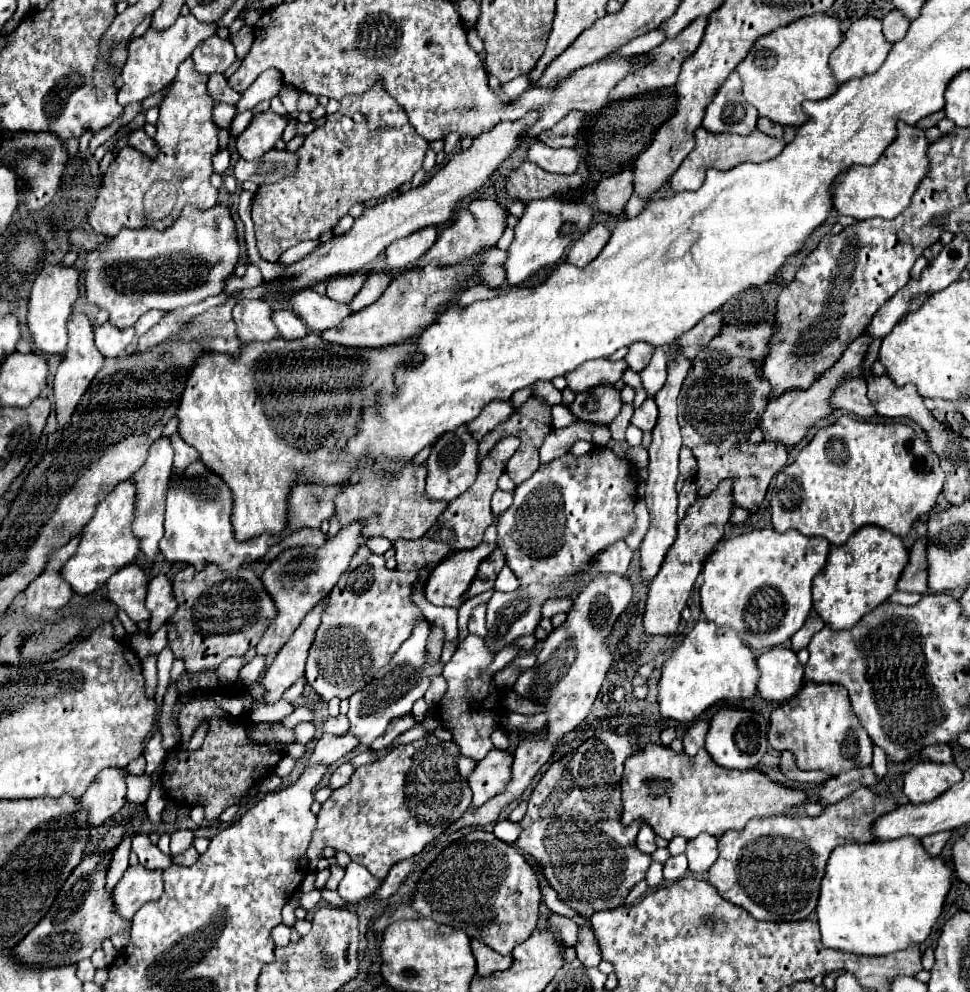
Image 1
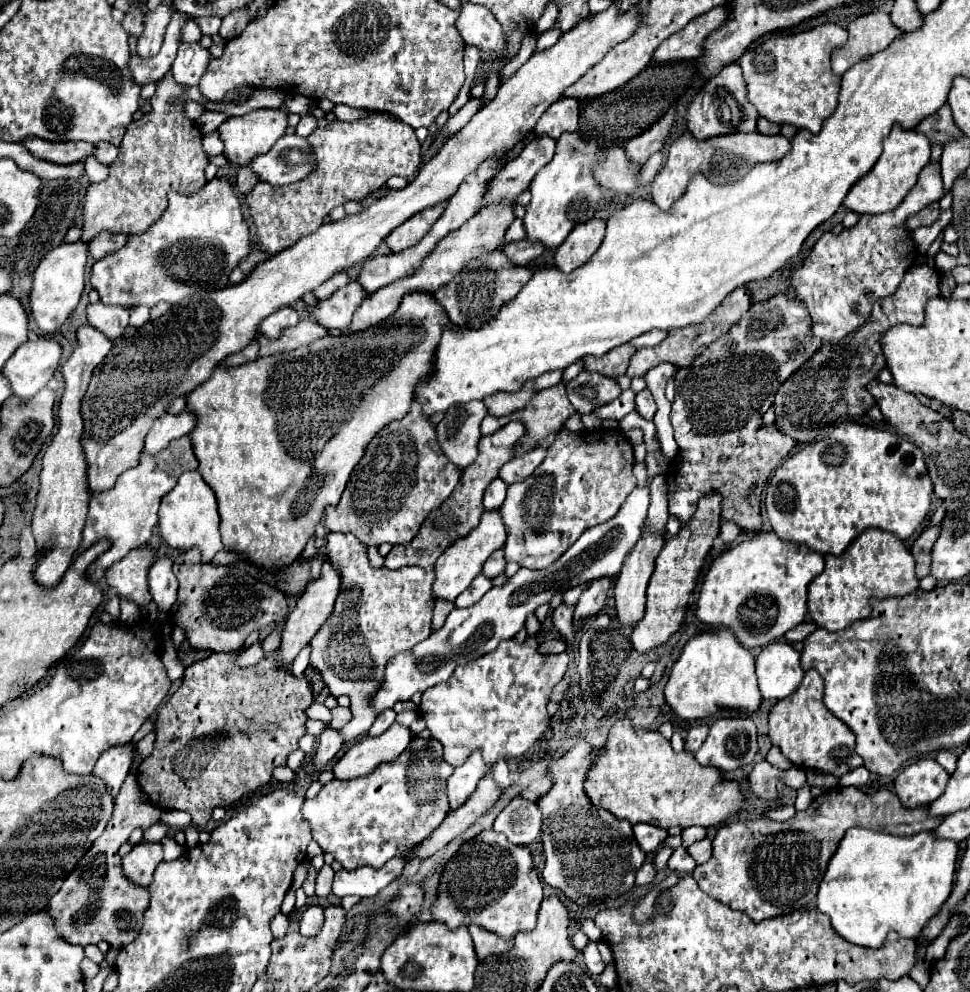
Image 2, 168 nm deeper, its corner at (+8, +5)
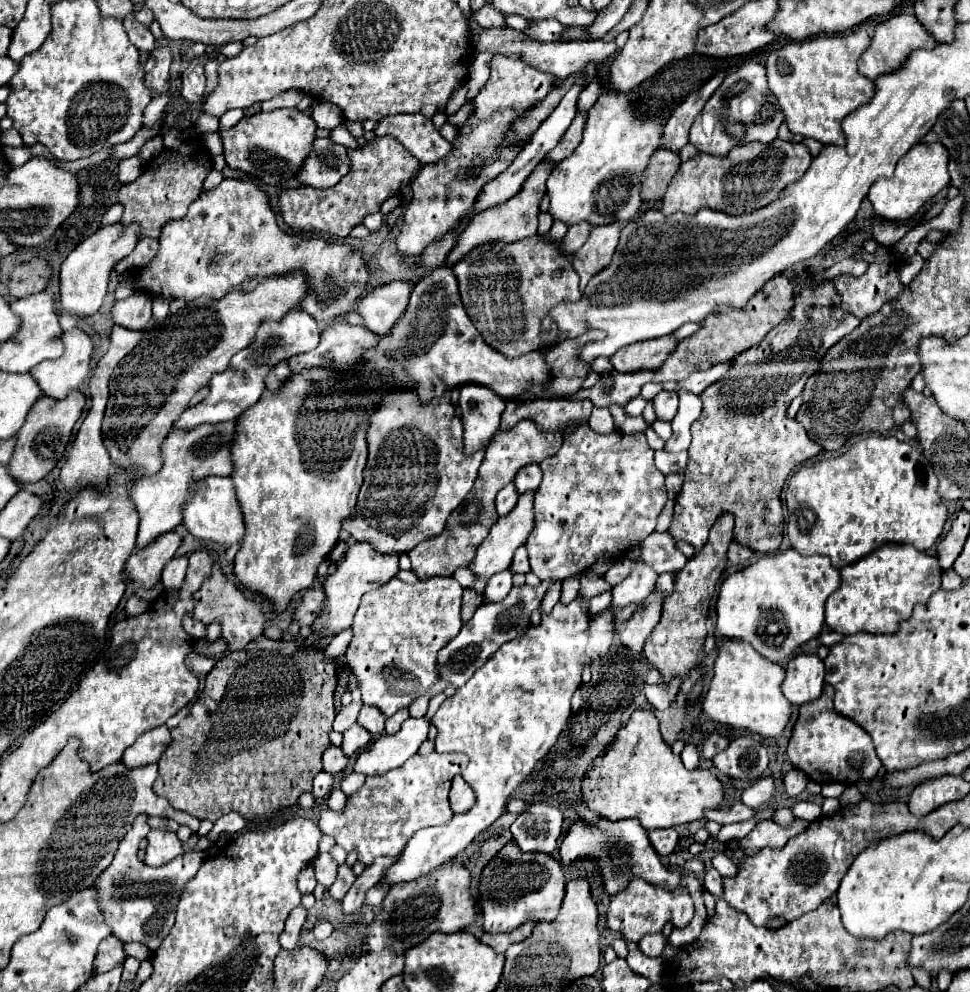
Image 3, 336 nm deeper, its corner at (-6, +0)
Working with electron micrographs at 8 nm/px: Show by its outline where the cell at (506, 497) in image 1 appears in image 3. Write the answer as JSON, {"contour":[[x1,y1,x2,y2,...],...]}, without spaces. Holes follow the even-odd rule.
{"contour":[[509,482,509,484,507,484,503,490,499,490,499,494,497,494,497,514,499,514,499,516,509,514,509,512,515,508,517,498,519,498,519,494,517,494,517,490,515,490,515,484]]}

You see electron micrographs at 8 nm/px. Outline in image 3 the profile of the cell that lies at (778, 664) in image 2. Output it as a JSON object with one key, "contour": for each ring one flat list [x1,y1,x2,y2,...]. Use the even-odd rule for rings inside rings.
{"contour":[[797,654,785,666,785,680,781,684,783,696,793,704,801,706,819,698,823,690,825,668,815,654]]}

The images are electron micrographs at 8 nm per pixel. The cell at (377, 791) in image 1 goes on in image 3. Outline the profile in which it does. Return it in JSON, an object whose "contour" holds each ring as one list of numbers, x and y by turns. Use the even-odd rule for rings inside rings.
{"contour":[[415,754,403,768,391,770,387,776,369,776,363,788,347,798,347,808,335,812,321,810,319,828,323,834,333,836,345,852,359,852,359,862,371,866,379,856,399,856,407,840,421,828,443,826,451,820,449,806,451,780,467,766,465,754]]}

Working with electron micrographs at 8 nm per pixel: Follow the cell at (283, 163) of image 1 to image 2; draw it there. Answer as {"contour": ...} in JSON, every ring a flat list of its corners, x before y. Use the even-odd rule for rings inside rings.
{"contour":[[293,133,281,137,269,153,253,159,249,167,261,177,261,181,279,187,305,179,315,169,315,165,317,159,313,149,309,149,309,141]]}

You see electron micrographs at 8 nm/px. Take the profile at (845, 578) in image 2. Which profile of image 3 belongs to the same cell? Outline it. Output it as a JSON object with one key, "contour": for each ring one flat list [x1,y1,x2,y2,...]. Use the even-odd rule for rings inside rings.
{"contour":[[887,542,841,570,841,586,827,598,825,604,825,622,833,632,843,636,855,632,889,634,899,628,901,620,911,616,915,604,925,604,939,588,941,568,935,556,919,552,907,544]]}

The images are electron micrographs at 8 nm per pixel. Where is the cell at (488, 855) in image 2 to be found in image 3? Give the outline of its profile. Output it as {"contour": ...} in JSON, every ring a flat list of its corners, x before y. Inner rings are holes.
{"contour":[[507,842,503,850,483,868,479,880,479,908,483,916,483,932,511,932,527,920,555,920,565,896,565,876,561,864,541,852,523,852,515,842]]}

